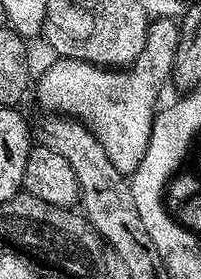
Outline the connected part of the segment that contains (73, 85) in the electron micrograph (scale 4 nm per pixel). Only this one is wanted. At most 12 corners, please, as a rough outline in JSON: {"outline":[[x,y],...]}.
{"outline":[[151,19],[125,68],[56,58],[34,94],[82,119],[131,175],[171,79],[179,25]]}

